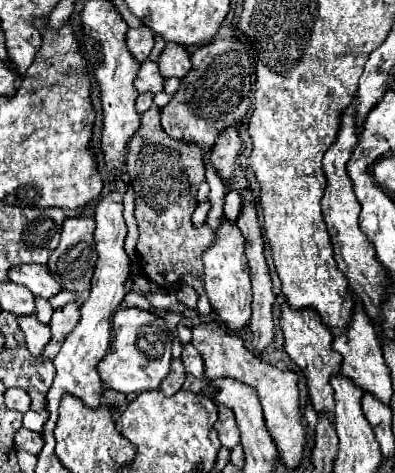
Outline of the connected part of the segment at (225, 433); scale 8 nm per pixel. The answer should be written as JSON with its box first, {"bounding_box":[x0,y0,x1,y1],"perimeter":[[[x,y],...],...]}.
{"bounding_box":[214,406,240,450],"perimeter":[[[220,406],[218,410],[218,420],[214,424],[214,428],[218,430],[220,434],[220,442],[224,448],[232,450],[234,446],[240,444],[240,432],[238,432],[238,426],[236,426],[236,420],[234,420],[234,412],[226,406]]]}

